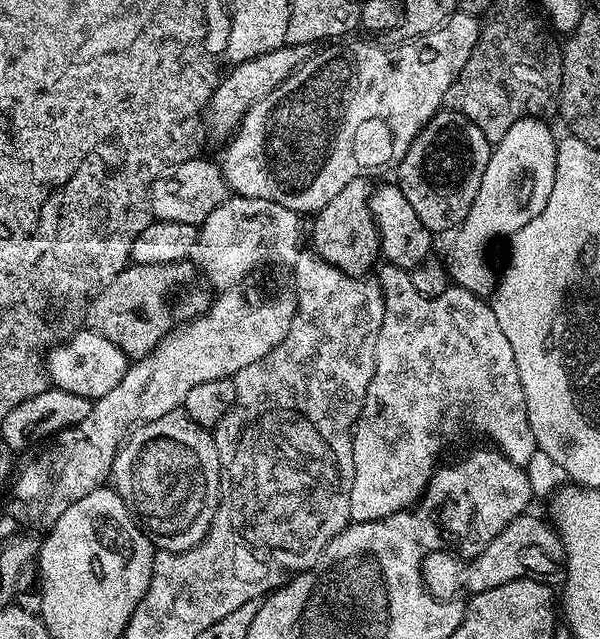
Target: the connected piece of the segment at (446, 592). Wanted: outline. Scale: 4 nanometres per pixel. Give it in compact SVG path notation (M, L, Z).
M533 513L516 517L516 521L509 523L486 548L469 561L463 561L449 550L434 551L422 563L422 582L427 592L435 600L450 601L453 595L461 591L479 595L488 589L496 589L496 585L517 579L538 579L541 583L557 584L566 569L564 545L553 526L545 518L542 519L537 519Z

